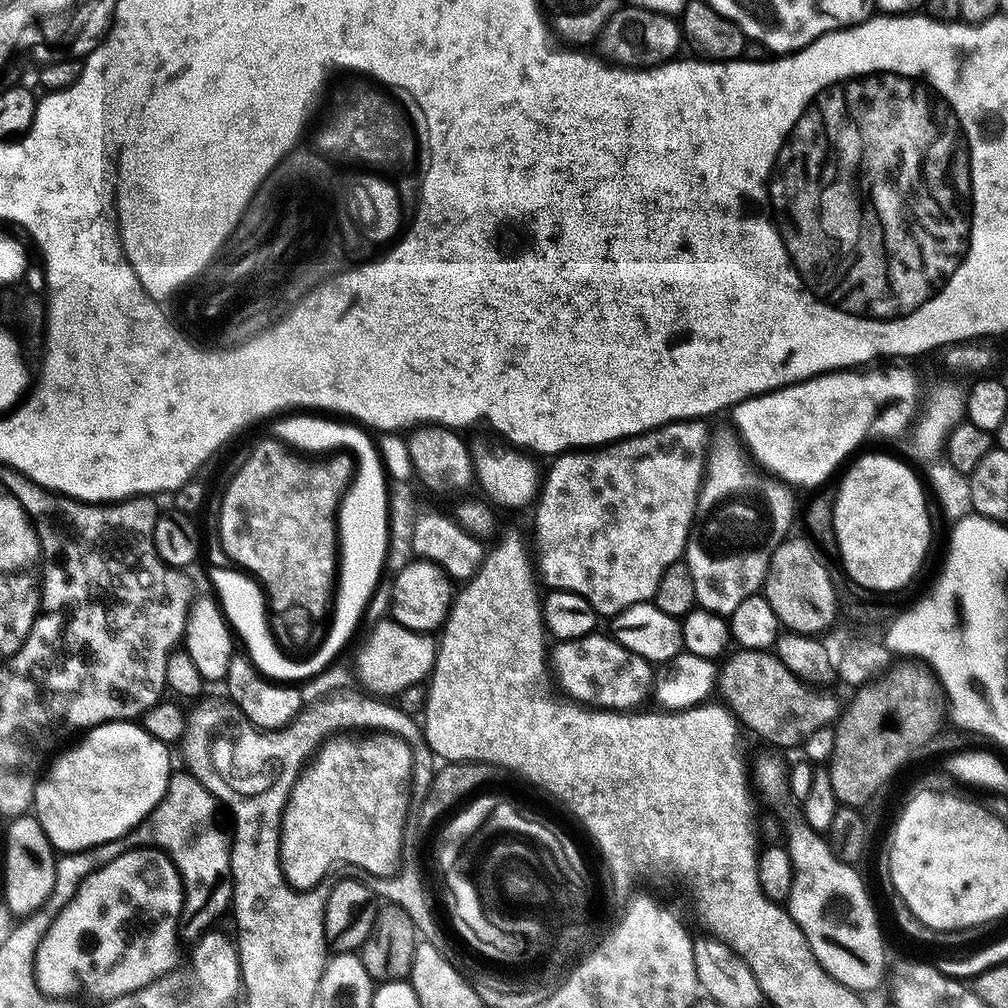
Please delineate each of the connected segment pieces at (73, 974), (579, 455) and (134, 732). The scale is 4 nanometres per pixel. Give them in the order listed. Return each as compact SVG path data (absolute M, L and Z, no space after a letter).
M129 848L128 851L121 854L118 858L114 858L114 862L110 862L106 866L97 868L95 872L91 872L78 886L76 896L70 898L68 905L57 914L52 925L46 930L46 934L40 938L40 945L36 947L37 986L46 995L53 998L72 998L75 992L85 992L90 999L103 1002L142 990L146 986L150 986L158 978L165 976L168 972L175 972L181 963L180 944L182 945L182 937L180 925L184 910L184 885L185 882L180 878L180 871L176 869L171 858L158 848Z
M697 418L695 420L676 420L672 424L664 424L660 428L652 428L649 432L643 432L637 436L627 436L625 440L615 440L612 444L605 444L595 450L573 450L563 453L551 461L552 464L546 468L546 475L542 480L542 487L538 493L538 499L535 501L534 509L536 508L536 552L534 548L534 556L538 561L538 576L541 581L544 580L552 590L559 590L561 592L573 592L582 598L586 598L590 602L590 606L601 617L608 616L608 618L615 618L619 612L625 612L630 606L635 604L647 604L655 597L658 590L658 582L662 582L662 574L666 574L666 570L671 564L677 563L685 555L688 546L688 535L692 532L692 526L696 519L696 503L700 497L700 485L704 482L704 466L708 458L708 450L710 447L710 440L708 441L708 428L703 419Z
M109 720L106 724L87 729L77 740L80 741L73 748L65 747L51 761L36 781L34 815L52 847L64 854L80 852L83 848L93 848L128 835L130 829L142 823L150 810L158 806L174 771L169 745L151 736L136 722Z

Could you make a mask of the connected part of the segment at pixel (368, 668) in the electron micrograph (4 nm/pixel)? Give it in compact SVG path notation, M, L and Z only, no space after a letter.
M391 618L373 623L370 630L356 656L356 676L363 691L377 698L396 698L402 690L431 677L438 647L431 635L411 631Z

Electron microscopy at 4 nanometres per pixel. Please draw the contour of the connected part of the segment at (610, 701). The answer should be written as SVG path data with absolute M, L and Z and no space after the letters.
M593 634L591 636L583 636L582 638L578 638L577 640L562 640L559 641L555 646L556 649L551 649L550 652L550 672L556 675L556 680L560 683L560 688L562 691L565 692L567 699L569 701L575 702L581 706L591 706L593 709L596 710L632 710L635 709L637 706L643 705L640 704L643 702L644 699L649 699L650 691L653 689L654 686L654 668L653 665L648 661L646 658L642 658L638 654L634 654L630 650L626 650L626 646L622 646L613 638L611 635L608 636L600 636L601 634Z

